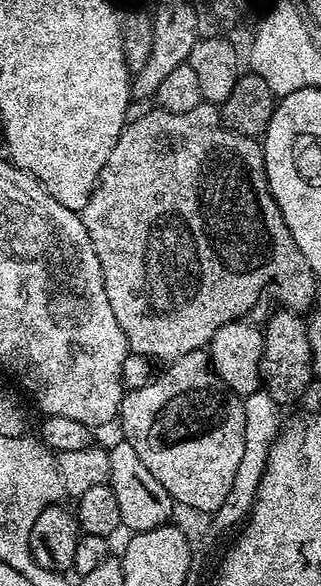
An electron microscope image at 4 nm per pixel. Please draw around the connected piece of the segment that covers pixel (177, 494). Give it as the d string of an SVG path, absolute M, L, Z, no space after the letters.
M197 349L169 362L162 374L155 376L147 385L129 390L122 398L120 422L125 440L136 447L136 455L144 459L144 467L164 483L164 491L179 506L199 509L213 515L228 496L232 481L244 454L245 411L243 402L231 393L222 380L214 374L210 355L206 349Z

